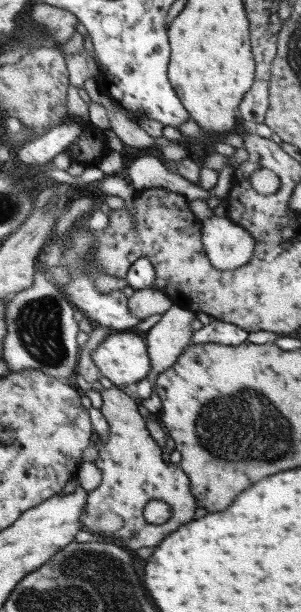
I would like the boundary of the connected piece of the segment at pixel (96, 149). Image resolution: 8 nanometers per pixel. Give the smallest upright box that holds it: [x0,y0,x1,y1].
[66,122,111,168]

